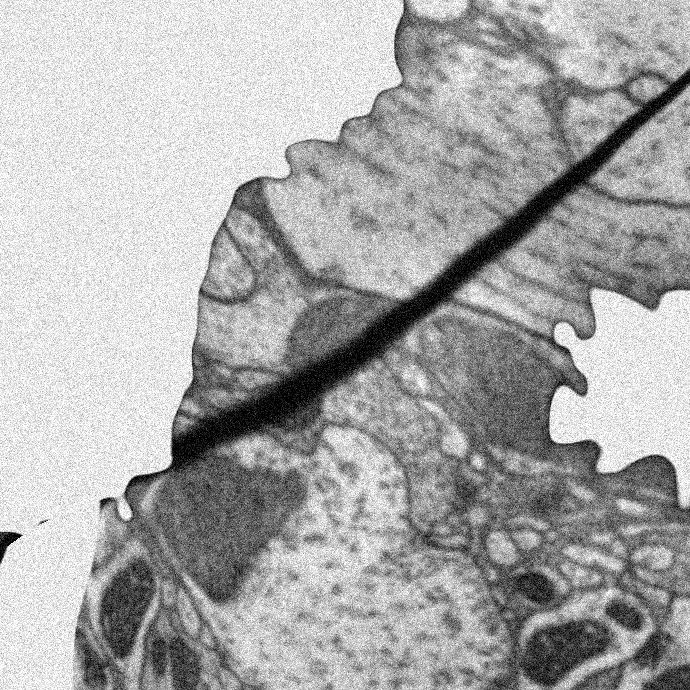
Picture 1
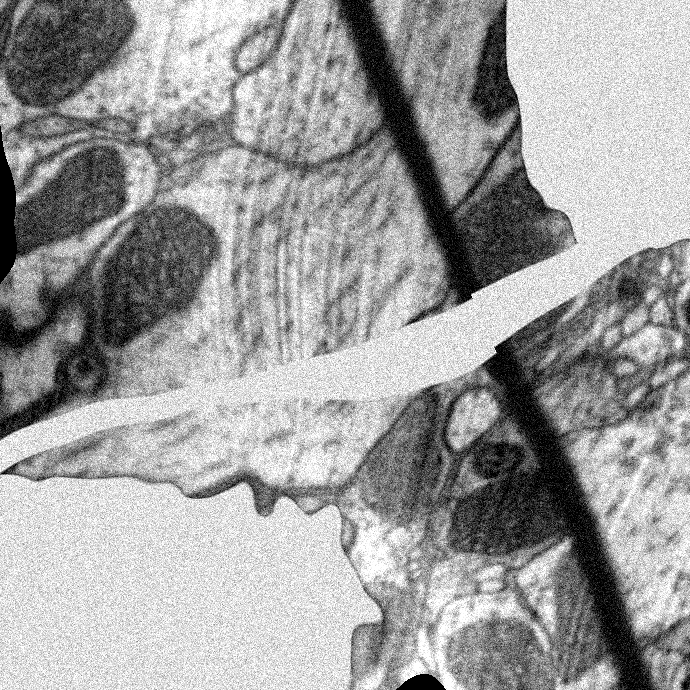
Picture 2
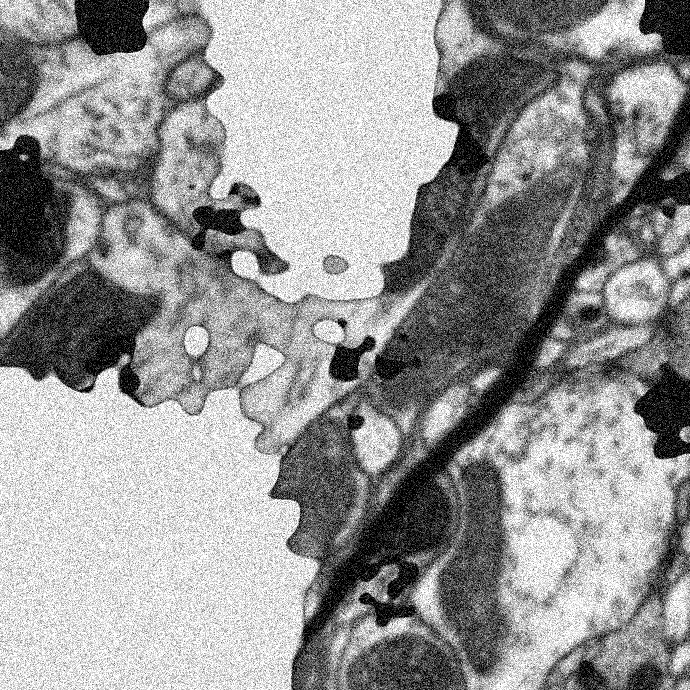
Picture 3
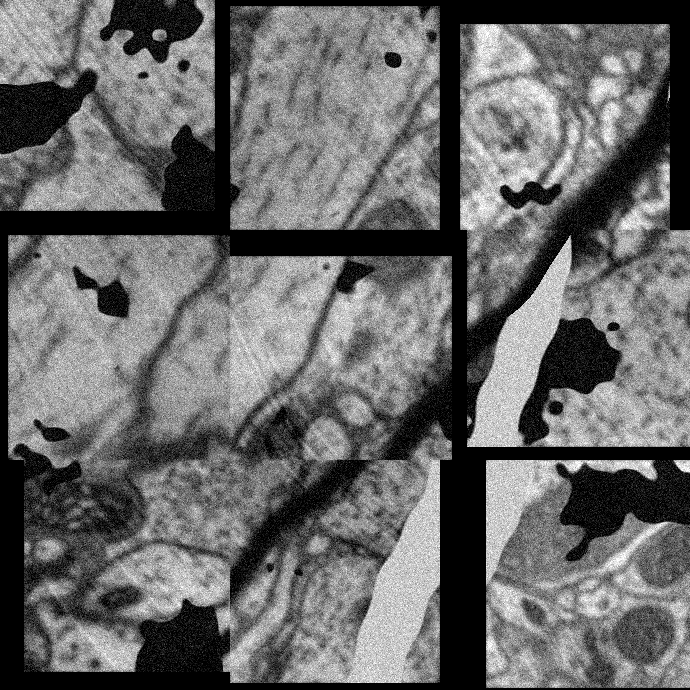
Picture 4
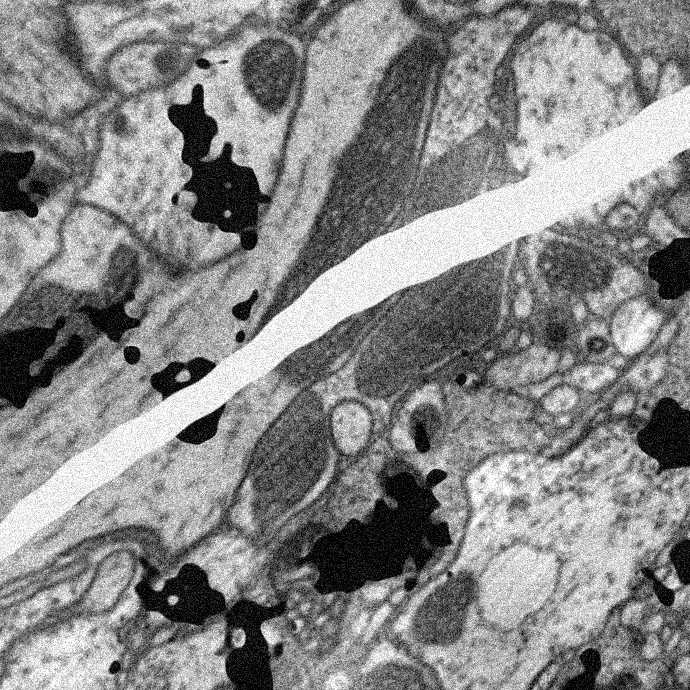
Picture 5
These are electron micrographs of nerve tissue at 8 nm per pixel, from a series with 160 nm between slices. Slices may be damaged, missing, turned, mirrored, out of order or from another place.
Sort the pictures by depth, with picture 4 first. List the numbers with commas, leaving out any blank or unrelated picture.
4, 1, 2, 3, 5

